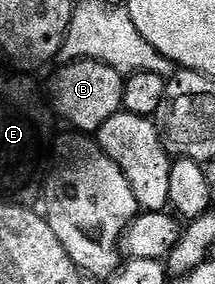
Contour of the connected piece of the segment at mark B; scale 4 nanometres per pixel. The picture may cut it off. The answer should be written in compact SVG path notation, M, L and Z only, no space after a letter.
M89 60L67 62L61 68L54 82L54 106L78 129L75 131L97 132L123 109L126 78L116 68Z

